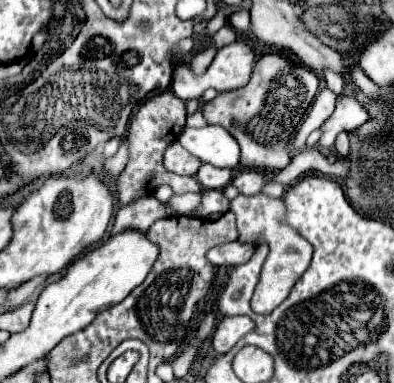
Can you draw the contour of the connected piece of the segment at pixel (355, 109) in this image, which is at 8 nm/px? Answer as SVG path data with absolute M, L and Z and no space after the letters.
M342 96L336 102L336 110L332 116L320 126L320 150L332 150L334 140L340 132L350 132L358 126L362 126L368 120L366 108L354 98L354 96Z

